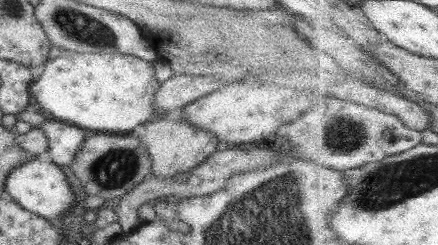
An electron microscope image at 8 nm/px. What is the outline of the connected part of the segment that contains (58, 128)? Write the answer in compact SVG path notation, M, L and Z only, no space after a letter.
M57 120L43 121L37 127L45 135L51 162L56 165L68 166L81 142L88 136L81 128Z

